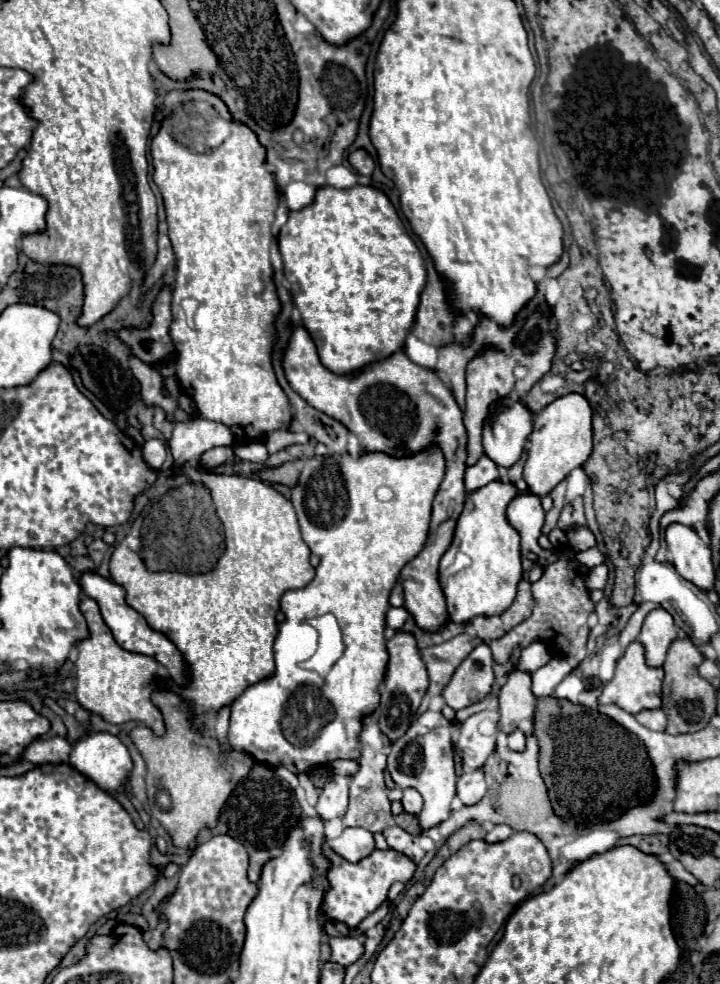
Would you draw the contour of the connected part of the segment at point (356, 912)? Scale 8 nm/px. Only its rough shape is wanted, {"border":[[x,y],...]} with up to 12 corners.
{"border":[[330,848],[330,891],[320,914],[356,927],[414,861],[376,849],[348,863]]}

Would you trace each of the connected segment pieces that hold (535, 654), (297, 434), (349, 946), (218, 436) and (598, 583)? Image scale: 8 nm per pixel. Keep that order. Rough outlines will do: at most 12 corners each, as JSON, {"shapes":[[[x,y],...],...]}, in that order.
{"shapes":[[[542,641],[522,649],[518,667],[536,671],[554,653]],[[274,429],[266,447],[270,453],[292,443],[306,443],[304,431]],[[330,937],[326,961],[352,965],[364,953],[358,937]],[[192,417],[170,437],[174,467],[234,445],[228,425]],[[606,565],[588,571],[584,585],[592,589],[604,589],[608,579]]]}

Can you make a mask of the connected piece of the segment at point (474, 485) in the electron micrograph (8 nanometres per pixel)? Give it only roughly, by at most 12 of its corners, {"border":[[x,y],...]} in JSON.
{"border":[[488,455],[466,469],[468,491],[500,477],[498,465]]}

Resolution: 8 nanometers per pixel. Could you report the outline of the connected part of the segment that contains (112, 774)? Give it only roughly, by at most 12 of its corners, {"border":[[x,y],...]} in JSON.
{"border":[[116,735],[74,745],[70,765],[122,791],[132,759]]}

